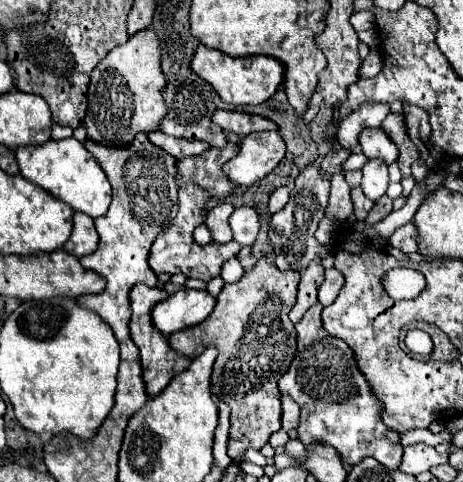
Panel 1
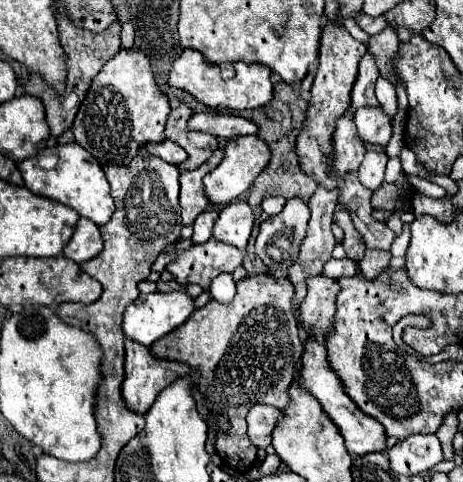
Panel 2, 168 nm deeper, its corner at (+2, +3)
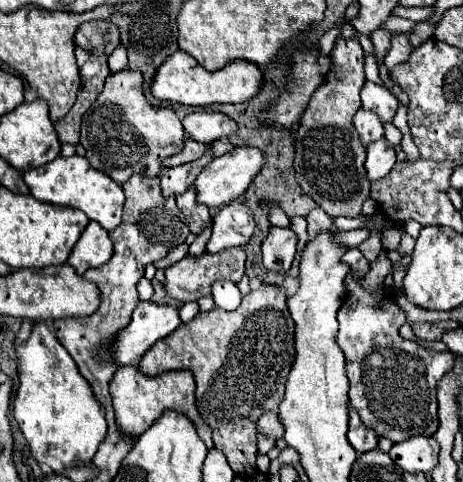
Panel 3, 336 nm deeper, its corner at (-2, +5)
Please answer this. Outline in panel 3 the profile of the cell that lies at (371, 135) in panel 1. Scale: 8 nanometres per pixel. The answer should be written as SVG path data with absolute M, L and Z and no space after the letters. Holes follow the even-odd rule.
M366 81L366 85L362 87L362 107L370 109L374 113L378 113L378 117L386 123L392 121L396 109L398 109L398 101L396 97L382 85L376 85L372 81Z

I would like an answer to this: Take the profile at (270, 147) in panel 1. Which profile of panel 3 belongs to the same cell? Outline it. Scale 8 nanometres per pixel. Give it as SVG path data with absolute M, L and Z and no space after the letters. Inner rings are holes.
M234 147L230 153L218 159L212 159L196 177L196 183L194 183L196 201L206 207L228 205L230 201L238 199L248 189L248 185L252 183L252 177L260 171L262 165L264 165L264 155L256 147Z

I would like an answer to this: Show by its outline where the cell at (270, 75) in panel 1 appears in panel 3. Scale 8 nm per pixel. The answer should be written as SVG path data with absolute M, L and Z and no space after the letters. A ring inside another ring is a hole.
M176 51L158 67L150 83L150 91L160 101L172 101L182 105L212 105L212 103L244 103L260 91L260 85L262 71L258 69L258 65L236 59L220 71L206 71L196 63L194 57L190 57L184 51Z

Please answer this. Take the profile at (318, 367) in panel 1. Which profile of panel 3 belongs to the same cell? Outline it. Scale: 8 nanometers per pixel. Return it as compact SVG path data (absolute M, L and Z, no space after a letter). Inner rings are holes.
M350 409L350 425L348 425L348 433L346 433L350 445L358 451L358 453L366 453L376 449L378 445L378 435L376 431L372 431L370 427L366 427L362 423L362 419L356 415L354 409Z

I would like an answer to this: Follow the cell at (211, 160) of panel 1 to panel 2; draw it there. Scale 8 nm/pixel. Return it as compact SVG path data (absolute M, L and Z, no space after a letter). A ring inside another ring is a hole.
M216 149L212 153L212 157L208 161L204 161L204 165L200 165L198 169L182 169L180 171L180 207L182 207L182 223L184 225L192 225L194 219L206 211L206 207L210 205L208 197L204 197L204 175L210 173L224 157L222 149Z

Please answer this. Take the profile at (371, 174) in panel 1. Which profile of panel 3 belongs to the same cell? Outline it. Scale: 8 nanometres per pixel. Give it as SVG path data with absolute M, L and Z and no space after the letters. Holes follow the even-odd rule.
M382 137L380 141L368 145L366 173L368 173L370 181L378 181L378 179L386 177L394 165L396 165L396 151L394 151L392 143L388 143Z

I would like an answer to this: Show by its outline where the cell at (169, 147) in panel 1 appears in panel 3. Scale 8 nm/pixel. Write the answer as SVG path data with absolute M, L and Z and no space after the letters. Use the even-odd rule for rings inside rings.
M186 137L182 153L178 153L178 155L174 155L174 157L168 157L162 165L164 165L166 169L170 169L170 167L176 167L176 165L184 165L184 163L196 161L196 159L200 159L200 155L202 155L204 151L206 151L206 145L204 145L204 143L196 143L194 139Z

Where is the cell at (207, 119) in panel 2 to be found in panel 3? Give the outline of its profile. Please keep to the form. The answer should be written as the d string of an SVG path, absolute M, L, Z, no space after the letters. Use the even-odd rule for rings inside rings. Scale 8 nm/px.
M208 111L186 115L182 119L182 125L194 141L204 145L228 137L232 131L236 131L236 121L232 123L232 119L228 119L224 113L208 113Z

